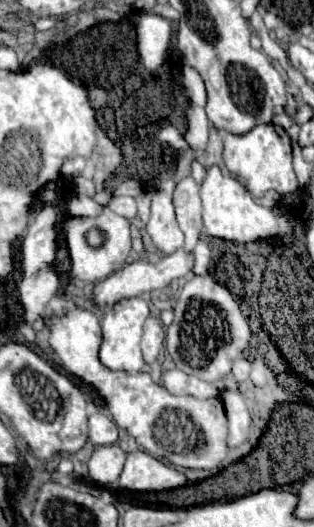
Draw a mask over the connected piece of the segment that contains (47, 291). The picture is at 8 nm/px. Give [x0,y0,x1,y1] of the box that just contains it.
[18,266,60,318]

